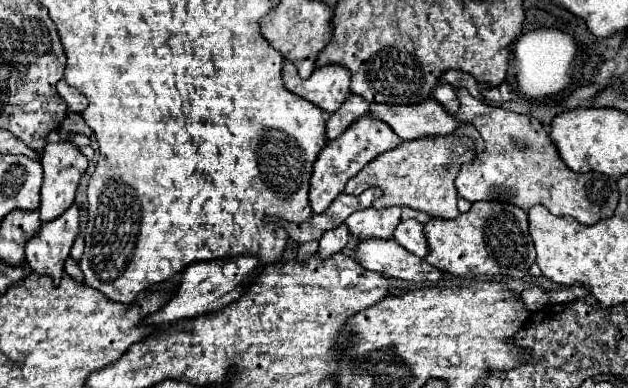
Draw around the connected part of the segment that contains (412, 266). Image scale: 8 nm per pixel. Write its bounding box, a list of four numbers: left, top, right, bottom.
[354,239,442,281]

